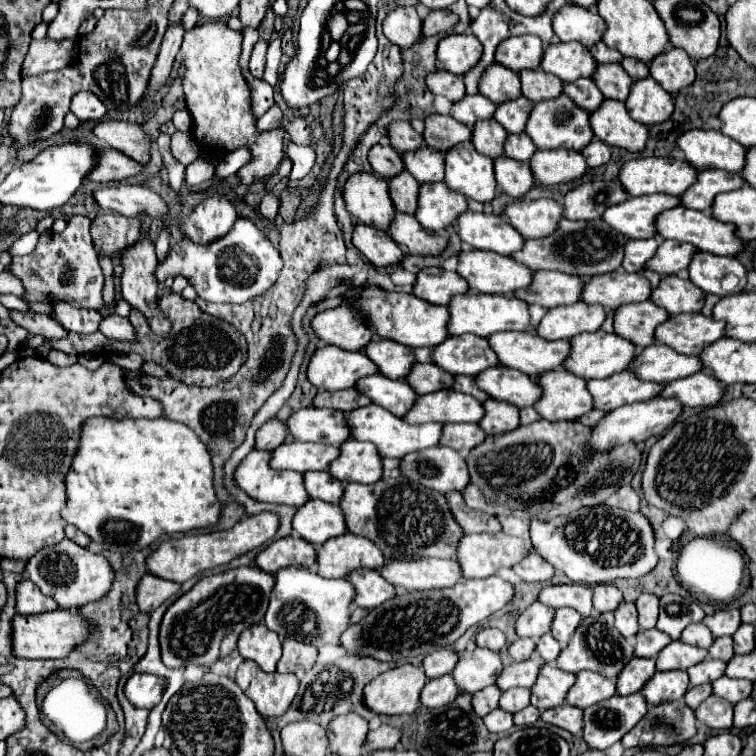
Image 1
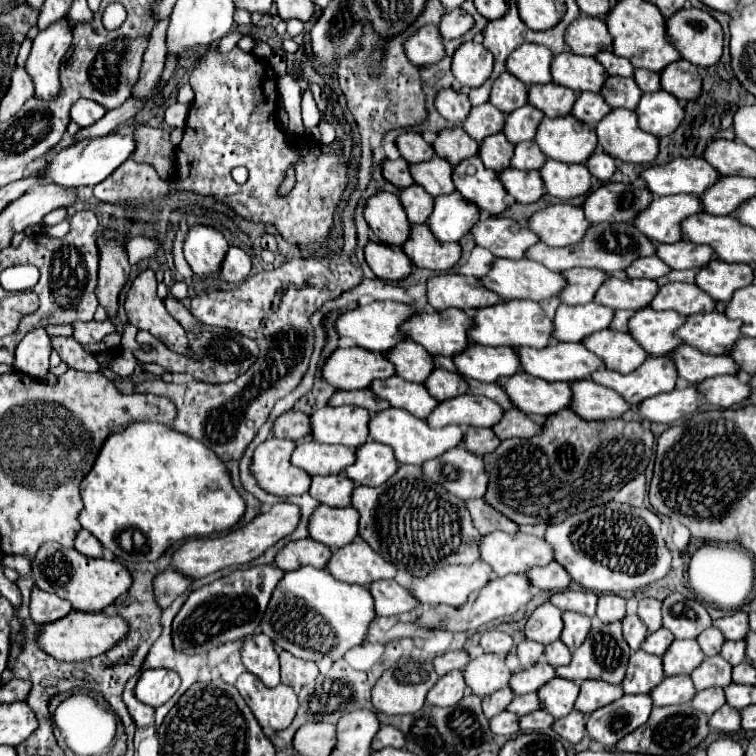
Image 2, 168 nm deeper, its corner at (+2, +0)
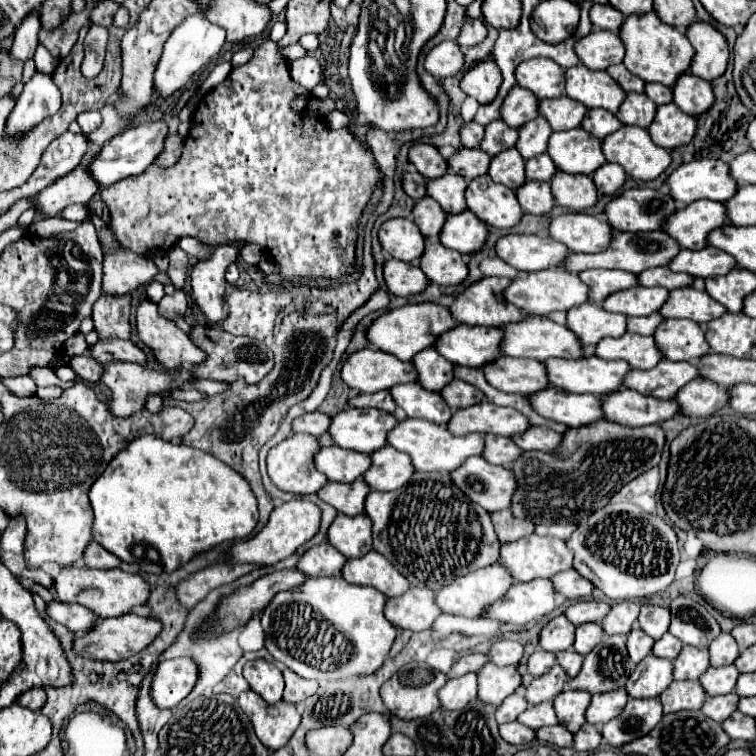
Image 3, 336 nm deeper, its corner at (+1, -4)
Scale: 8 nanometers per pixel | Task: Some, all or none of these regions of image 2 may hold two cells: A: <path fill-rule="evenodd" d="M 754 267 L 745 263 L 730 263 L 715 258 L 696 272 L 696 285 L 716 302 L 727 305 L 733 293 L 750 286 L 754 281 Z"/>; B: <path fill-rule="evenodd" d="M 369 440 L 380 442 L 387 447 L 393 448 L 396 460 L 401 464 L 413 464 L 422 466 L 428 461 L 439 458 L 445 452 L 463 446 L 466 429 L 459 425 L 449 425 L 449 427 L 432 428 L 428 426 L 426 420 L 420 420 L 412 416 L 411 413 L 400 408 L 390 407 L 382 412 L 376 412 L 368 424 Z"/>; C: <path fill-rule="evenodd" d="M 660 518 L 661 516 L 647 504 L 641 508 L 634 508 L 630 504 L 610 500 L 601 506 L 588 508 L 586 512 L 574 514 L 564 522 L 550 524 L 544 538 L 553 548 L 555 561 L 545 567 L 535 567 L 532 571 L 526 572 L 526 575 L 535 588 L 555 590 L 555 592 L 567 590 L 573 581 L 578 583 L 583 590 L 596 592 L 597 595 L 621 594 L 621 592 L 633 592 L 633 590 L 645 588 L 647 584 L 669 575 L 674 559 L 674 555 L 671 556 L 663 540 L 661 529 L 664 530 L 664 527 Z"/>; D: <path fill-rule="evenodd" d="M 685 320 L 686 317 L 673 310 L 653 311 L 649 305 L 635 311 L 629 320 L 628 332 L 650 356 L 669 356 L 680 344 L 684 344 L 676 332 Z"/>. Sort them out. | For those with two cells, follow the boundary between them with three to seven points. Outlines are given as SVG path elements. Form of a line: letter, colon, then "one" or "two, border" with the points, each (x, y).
A: one
B: one
C: two, border (555, 561), (565, 570), (573, 580)
D: one

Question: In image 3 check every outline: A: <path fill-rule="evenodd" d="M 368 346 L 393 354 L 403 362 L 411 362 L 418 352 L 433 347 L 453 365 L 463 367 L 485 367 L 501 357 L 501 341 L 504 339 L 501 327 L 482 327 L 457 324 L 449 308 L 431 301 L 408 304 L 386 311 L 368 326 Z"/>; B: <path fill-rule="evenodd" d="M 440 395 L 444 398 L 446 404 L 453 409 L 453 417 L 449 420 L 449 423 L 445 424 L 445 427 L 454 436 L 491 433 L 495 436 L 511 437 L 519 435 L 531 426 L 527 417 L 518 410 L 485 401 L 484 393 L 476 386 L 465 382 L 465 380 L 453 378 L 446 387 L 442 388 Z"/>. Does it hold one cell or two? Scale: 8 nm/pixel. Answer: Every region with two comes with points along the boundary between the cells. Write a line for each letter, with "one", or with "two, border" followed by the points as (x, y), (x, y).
A: two, border (457, 326), (447, 330), (433, 344), (433, 347)
B: two, border (484, 401), (460, 407), (453, 411)

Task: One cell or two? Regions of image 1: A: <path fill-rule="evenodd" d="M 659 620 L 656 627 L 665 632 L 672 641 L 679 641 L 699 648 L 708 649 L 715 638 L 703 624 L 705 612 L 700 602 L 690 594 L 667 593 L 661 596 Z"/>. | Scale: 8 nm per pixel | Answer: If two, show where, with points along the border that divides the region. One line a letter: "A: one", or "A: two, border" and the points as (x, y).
A: two, border (701, 621), (689, 623), (682, 630), (679, 638)

